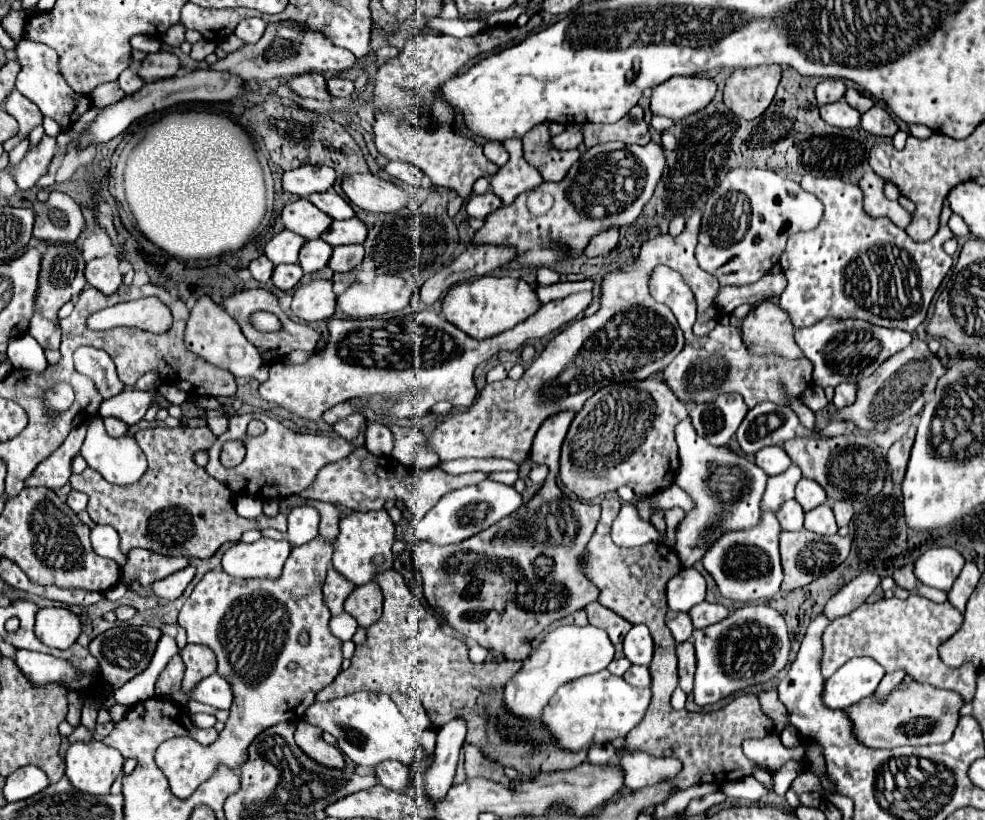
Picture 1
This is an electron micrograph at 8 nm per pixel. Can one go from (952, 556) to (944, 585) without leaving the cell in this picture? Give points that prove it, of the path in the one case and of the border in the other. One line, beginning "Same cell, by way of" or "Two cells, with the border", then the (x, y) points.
Same cell, by way of (934, 572)

